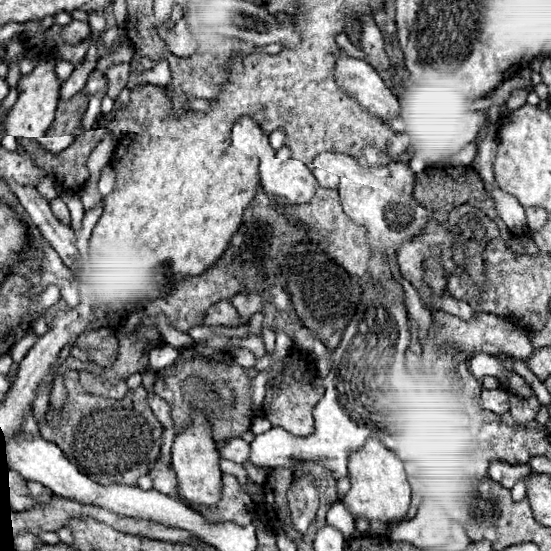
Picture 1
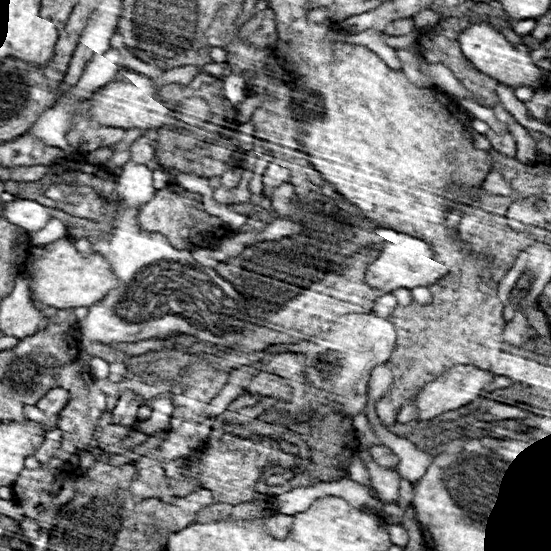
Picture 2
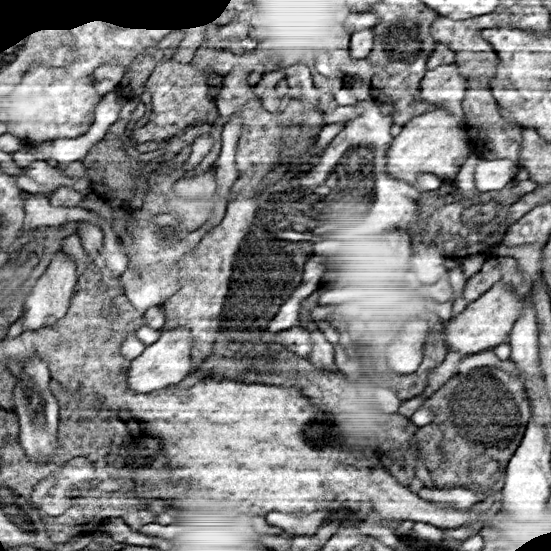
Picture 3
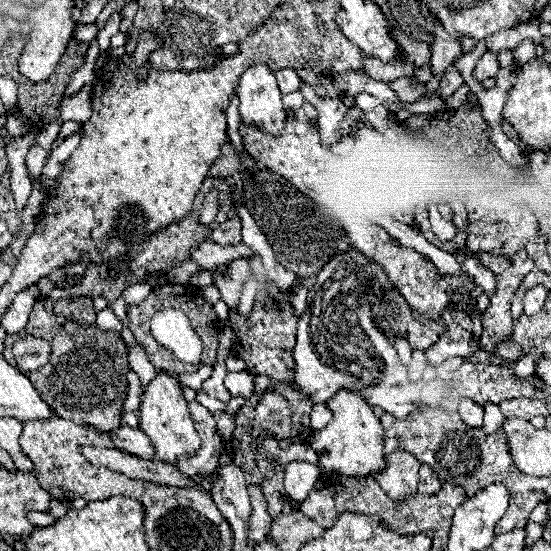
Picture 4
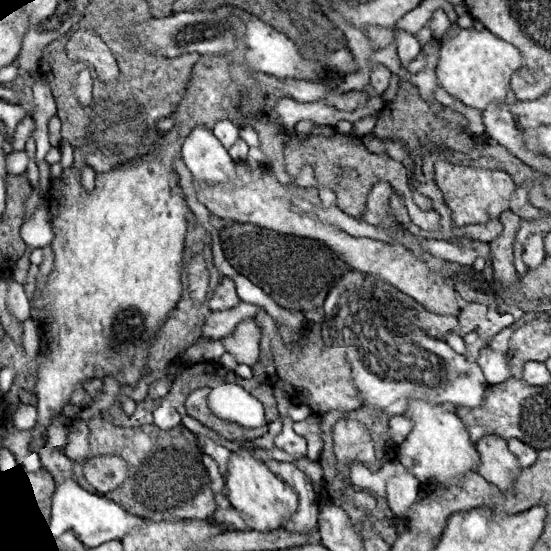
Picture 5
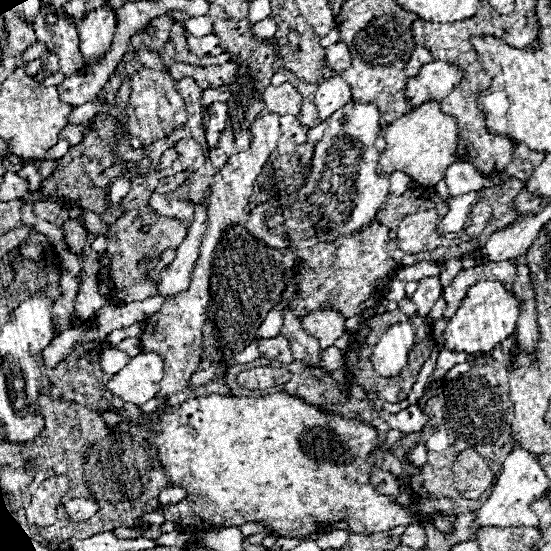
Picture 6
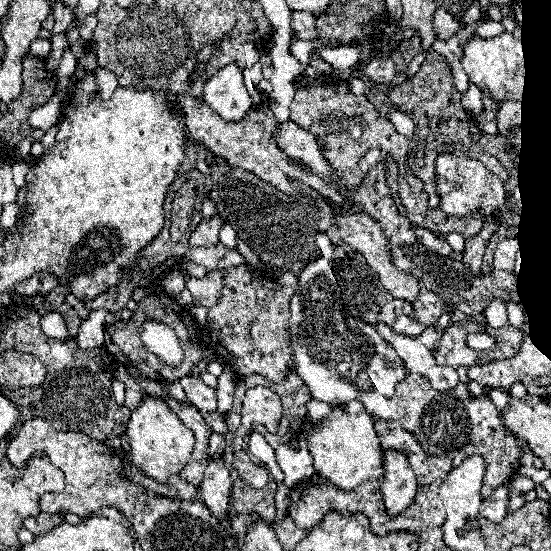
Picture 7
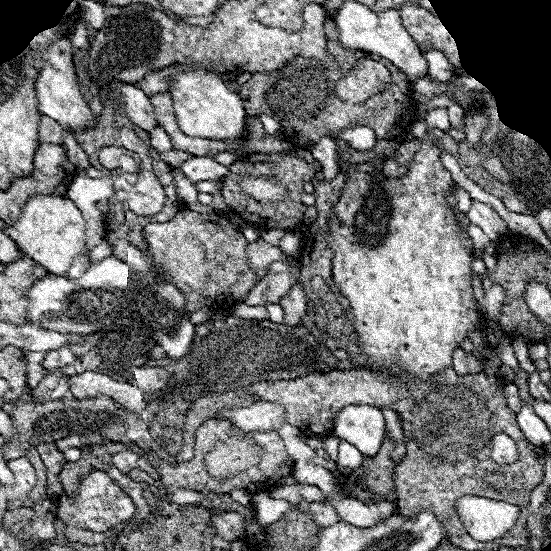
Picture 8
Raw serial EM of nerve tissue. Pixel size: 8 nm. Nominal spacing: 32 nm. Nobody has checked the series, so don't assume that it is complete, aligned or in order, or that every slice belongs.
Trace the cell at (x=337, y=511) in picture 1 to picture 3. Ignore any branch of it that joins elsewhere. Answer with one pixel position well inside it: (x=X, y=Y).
(x=465, y=181)

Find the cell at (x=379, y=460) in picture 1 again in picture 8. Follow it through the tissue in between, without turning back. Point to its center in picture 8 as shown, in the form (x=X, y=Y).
(x=50, y=231)

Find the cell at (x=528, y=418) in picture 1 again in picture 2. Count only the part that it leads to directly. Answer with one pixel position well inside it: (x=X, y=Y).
(x=109, y=437)

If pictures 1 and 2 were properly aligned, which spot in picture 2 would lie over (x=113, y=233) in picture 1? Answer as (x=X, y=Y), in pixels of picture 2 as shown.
(x=365, y=73)

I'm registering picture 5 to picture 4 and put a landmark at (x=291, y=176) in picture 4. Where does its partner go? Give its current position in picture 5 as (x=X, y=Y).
(x=264, y=222)

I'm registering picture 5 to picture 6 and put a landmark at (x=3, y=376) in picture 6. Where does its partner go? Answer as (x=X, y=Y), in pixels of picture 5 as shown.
(x=219, y=20)

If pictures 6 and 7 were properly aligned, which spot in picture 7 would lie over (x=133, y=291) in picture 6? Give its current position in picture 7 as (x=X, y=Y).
(x=303, y=101)

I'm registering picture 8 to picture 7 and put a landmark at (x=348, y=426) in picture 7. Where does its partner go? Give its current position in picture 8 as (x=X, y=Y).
(x=67, y=253)

